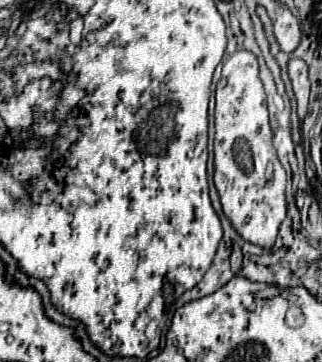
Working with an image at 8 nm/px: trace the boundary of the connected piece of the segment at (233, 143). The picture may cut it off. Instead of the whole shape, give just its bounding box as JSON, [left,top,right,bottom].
[213,49,287,249]

